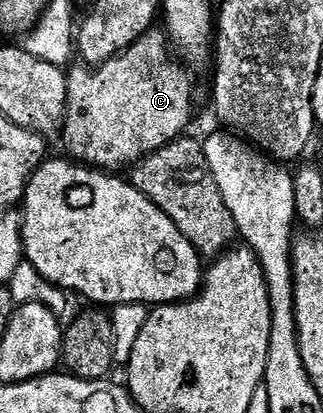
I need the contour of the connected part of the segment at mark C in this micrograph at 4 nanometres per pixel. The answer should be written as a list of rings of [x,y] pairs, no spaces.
[[[153,30],[105,64],[73,63],[66,72],[65,153],[93,168],[120,170],[177,139],[192,120],[192,84],[175,58],[167,35]]]

